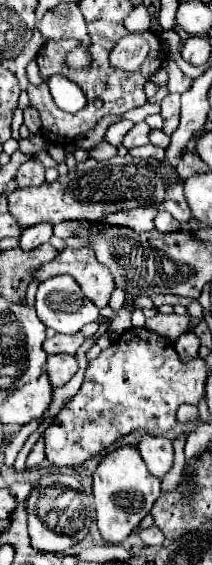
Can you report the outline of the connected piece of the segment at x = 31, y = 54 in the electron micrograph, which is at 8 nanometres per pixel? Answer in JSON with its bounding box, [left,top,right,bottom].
[16,27,44,89]

